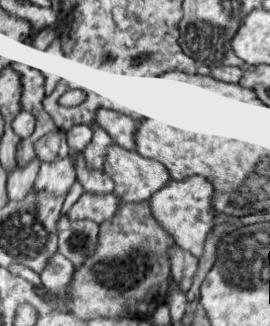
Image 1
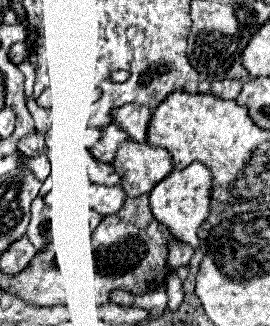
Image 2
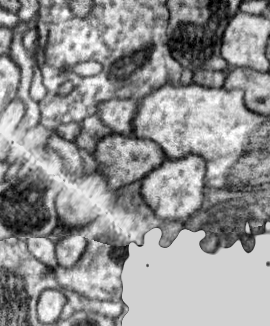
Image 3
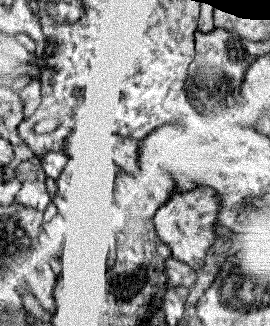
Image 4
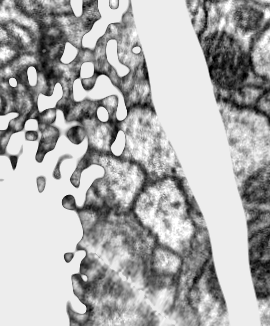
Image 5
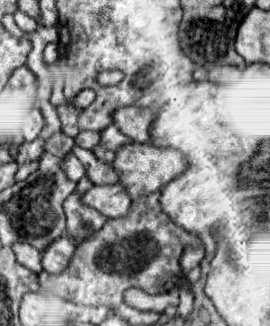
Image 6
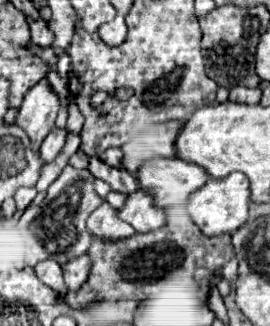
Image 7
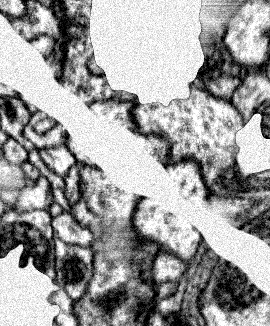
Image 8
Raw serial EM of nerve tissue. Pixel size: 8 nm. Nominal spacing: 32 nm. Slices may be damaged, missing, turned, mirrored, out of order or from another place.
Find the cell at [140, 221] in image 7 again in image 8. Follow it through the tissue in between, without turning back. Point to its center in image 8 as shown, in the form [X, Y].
[67, 227]

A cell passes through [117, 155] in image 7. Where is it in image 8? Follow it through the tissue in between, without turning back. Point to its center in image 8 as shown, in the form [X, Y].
[58, 162]

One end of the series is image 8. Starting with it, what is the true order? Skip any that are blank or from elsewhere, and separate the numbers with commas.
8, 5, 4, 1, 2, 6, 3, 7

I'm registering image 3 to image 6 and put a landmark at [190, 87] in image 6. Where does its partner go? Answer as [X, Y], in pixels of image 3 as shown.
[177, 90]

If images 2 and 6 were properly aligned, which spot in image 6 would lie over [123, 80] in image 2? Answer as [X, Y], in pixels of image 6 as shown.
[113, 82]

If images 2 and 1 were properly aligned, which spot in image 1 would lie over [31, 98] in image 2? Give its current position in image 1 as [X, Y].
[54, 97]

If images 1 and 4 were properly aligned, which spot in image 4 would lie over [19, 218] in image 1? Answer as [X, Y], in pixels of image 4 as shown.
[5, 219]

